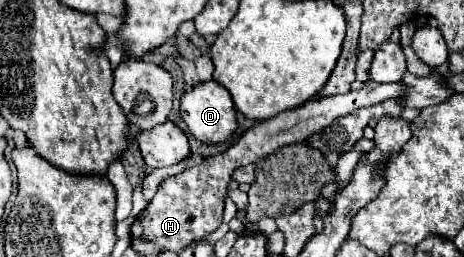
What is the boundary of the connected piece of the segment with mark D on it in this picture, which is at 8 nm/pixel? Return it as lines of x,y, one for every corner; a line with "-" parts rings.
215,80
197,84
193,90
183,94
181,116
183,116
185,124
189,126
189,132
203,144
227,142
233,136
233,132
237,130
237,118
235,118
235,106
233,106
231,94

